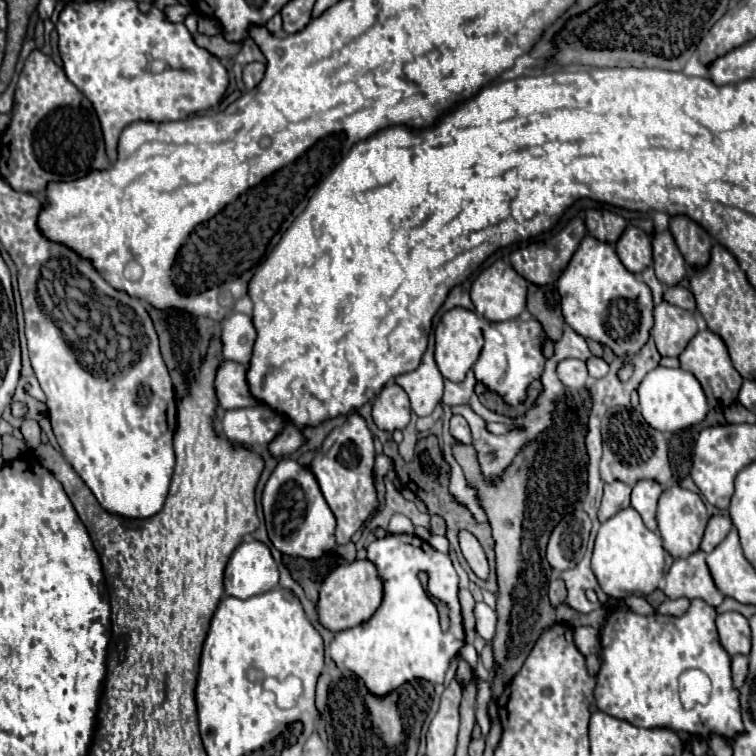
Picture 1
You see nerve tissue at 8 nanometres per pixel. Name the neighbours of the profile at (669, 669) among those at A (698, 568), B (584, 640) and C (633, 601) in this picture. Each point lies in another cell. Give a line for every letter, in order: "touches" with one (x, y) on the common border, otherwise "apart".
A: touches (704, 602)
B: touches (598, 642)
C: touches (636, 612)

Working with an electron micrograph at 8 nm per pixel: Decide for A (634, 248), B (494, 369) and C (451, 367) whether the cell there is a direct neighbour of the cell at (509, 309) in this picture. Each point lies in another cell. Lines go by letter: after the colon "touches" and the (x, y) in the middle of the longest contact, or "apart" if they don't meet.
A: apart
B: touches (501, 321)
C: touches (479, 315)

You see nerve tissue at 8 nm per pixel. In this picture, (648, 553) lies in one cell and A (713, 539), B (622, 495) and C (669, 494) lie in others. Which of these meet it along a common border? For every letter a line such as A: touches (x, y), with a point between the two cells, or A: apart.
A: apart
B: touches (615, 513)
C: touches (662, 543)

